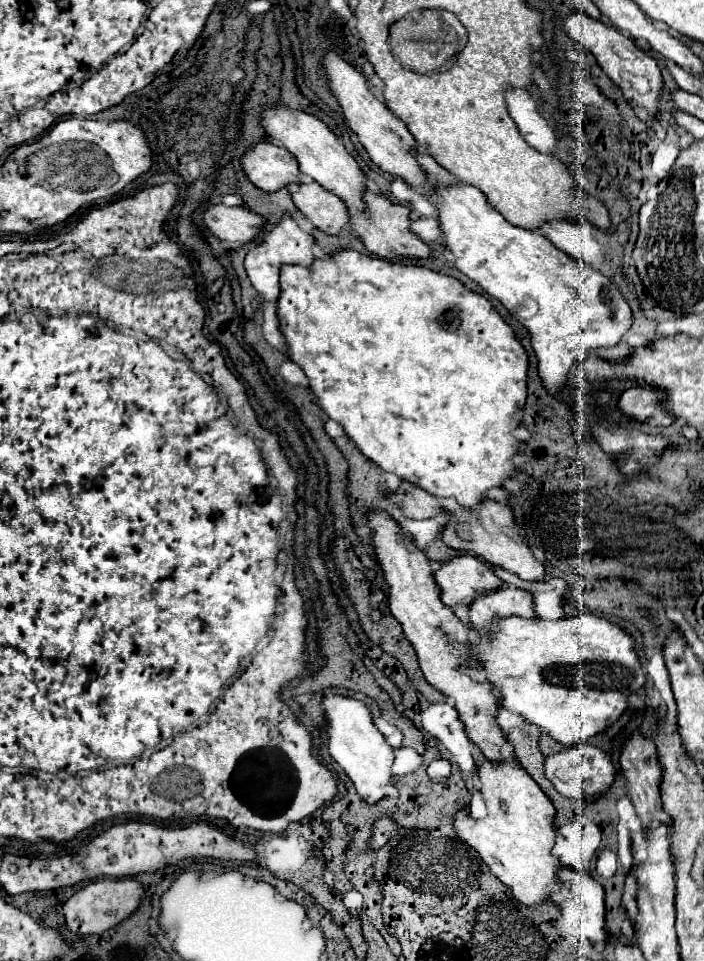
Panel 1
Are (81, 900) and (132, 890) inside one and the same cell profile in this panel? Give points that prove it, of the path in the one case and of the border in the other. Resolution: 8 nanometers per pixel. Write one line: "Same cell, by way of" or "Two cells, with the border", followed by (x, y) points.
Same cell, by way of (86, 906)

